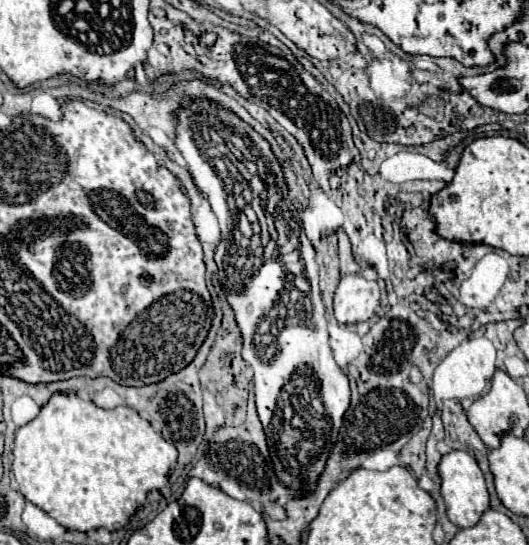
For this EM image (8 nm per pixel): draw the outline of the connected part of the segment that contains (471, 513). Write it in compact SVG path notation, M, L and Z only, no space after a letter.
M453 450L441 458L437 470L441 476L441 496L445 500L449 520L459 528L475 526L477 520L481 518L481 514L489 508L489 492L487 492L485 478L483 478L483 472L481 472L477 460L473 460L473 456L469 456L469 452Z

